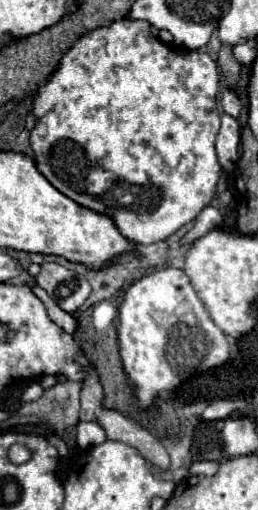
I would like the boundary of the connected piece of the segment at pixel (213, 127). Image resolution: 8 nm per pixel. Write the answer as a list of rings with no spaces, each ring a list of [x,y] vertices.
[[[116,20],[110,26],[96,28],[74,42],[74,46],[60,58],[58,68],[48,76],[46,84],[40,86],[34,96],[32,112],[36,116],[36,126],[30,132],[30,146],[34,150],[36,166],[54,188],[58,188],[62,194],[66,194],[80,206],[112,216],[118,230],[128,240],[136,244],[154,244],[166,240],[178,228],[192,222],[212,202],[216,194],[216,184],[222,170],[214,148],[214,140],[220,130],[220,116],[216,108],[218,84],[218,66],[208,54],[188,48],[176,48],[176,44],[164,44],[160,38],[150,34],[150,24],[146,20]]]

